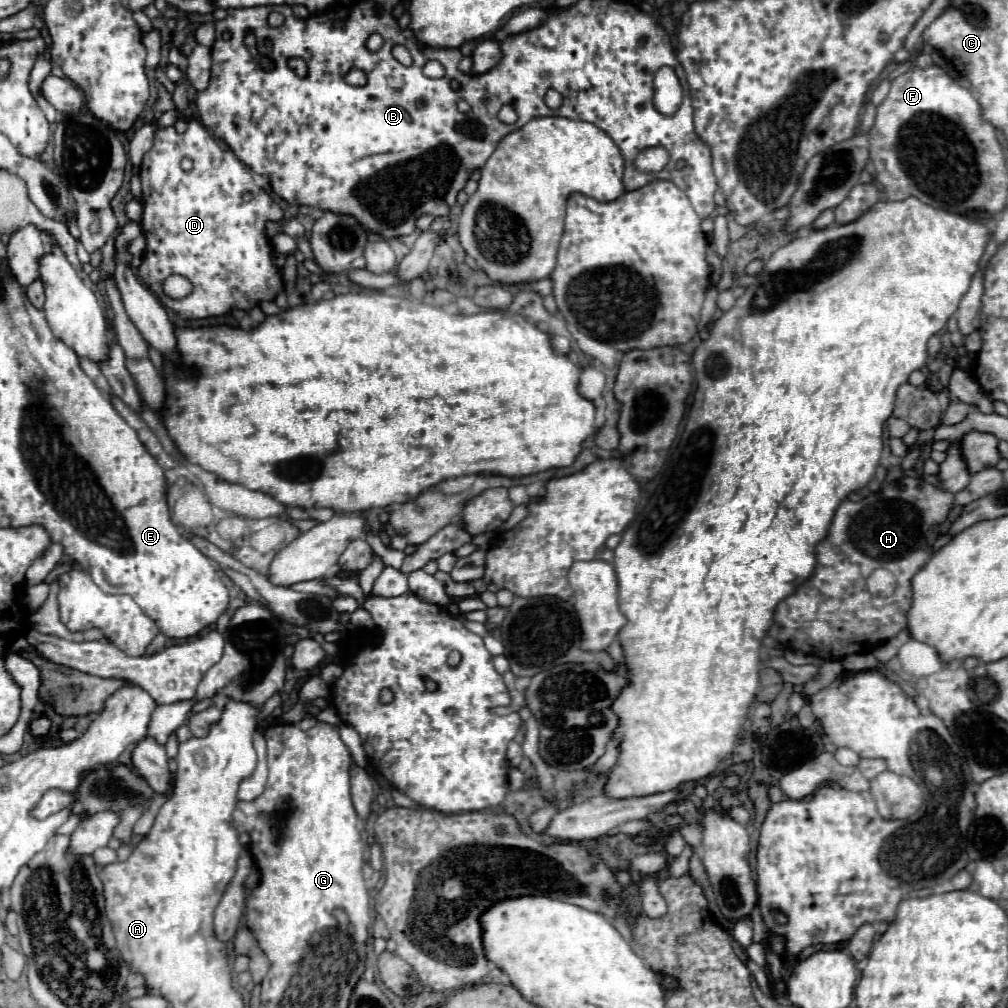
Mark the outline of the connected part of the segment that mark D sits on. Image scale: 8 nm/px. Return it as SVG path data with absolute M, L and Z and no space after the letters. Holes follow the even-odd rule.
M190 121L186 133L182 135L178 135L174 127L156 129L154 145L144 155L140 165L140 179L144 191L142 229L148 247L138 273L142 281L158 295L164 307L176 311L182 319L204 319L224 315L232 307L250 309L260 301L274 301L284 283L280 269L272 265L272 245L264 235L264 225L268 221L280 221L282 209L254 183L250 169L232 151L224 151L216 145L206 127L198 121ZM170 275L188 277L194 291L184 299L166 297L162 283Z

